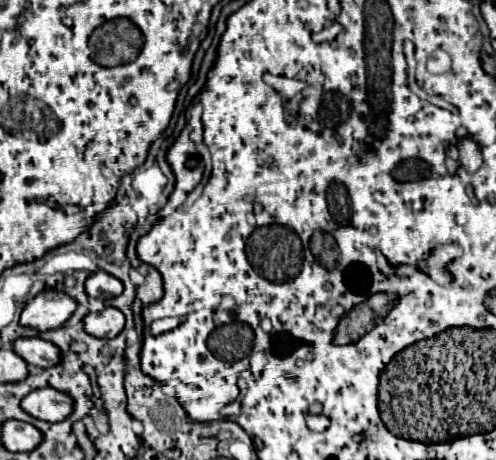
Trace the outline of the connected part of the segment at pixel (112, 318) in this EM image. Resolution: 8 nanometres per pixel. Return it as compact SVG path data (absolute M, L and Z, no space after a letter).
M107 306L103 312L93 312L85 318L85 330L97 338L115 338L125 328L121 310Z

